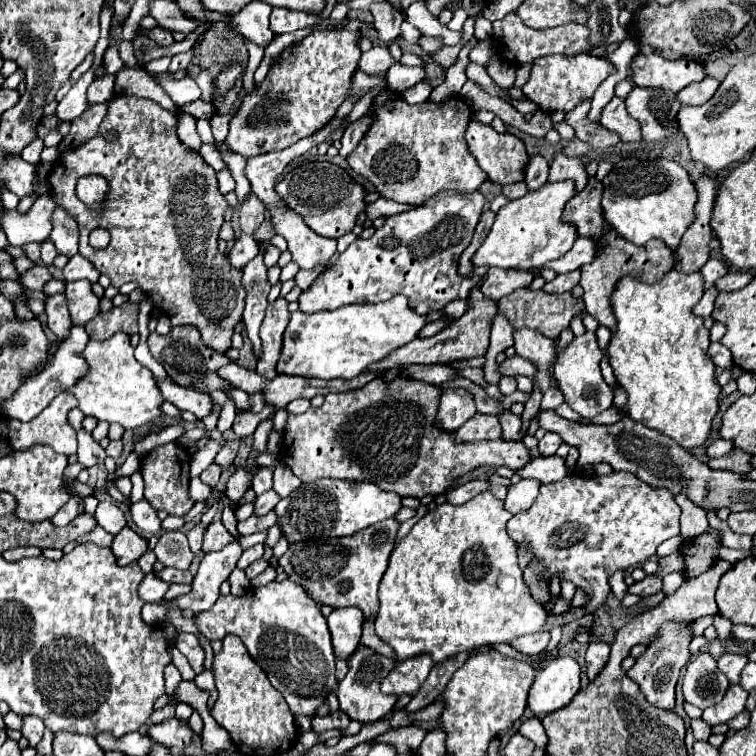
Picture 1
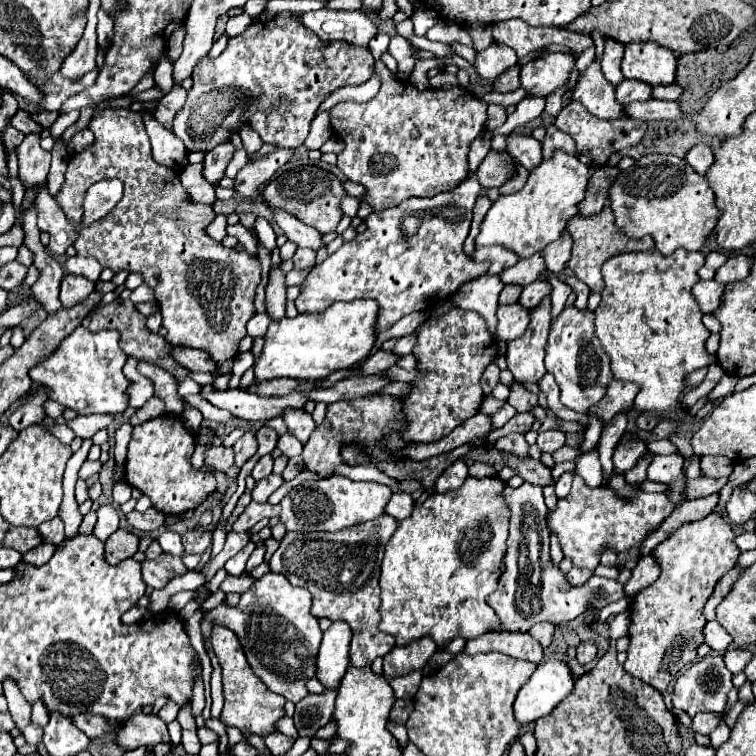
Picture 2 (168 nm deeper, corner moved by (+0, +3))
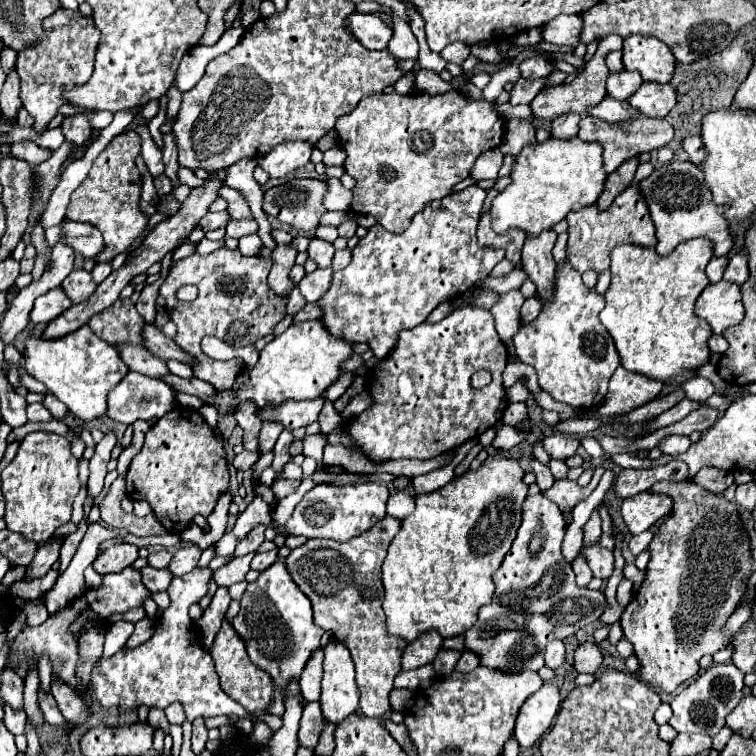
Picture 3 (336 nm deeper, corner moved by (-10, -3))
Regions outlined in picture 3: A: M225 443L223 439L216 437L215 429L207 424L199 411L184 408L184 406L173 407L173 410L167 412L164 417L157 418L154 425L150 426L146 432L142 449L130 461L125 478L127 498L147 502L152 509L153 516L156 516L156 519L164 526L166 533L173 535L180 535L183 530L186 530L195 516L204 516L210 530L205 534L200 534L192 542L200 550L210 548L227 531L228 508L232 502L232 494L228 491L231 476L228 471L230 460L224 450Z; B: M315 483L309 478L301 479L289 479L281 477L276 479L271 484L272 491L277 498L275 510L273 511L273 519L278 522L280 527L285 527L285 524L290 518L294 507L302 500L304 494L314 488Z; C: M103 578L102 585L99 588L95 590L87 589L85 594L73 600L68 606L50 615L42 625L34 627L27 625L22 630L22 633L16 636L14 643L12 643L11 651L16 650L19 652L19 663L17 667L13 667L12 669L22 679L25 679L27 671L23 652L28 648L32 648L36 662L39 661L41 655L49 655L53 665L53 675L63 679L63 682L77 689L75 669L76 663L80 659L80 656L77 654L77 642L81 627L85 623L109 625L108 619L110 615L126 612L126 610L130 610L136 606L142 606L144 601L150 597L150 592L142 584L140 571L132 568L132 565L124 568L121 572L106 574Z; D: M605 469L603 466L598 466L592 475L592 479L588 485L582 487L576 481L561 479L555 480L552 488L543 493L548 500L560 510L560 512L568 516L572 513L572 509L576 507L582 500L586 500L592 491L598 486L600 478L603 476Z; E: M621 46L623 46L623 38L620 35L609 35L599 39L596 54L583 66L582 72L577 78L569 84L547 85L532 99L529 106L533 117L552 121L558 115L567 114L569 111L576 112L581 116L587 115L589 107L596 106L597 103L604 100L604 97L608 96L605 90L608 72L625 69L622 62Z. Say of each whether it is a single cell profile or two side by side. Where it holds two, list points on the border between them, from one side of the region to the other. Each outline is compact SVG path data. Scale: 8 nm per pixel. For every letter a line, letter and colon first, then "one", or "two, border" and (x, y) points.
A: two, border (227, 489), (218, 495), (207, 519)
B: two, border (302, 480), (294, 491), (277, 499)
C: one
D: one
E: two, border (620, 51), (613, 50), (604, 57), (605, 66), (609, 70)

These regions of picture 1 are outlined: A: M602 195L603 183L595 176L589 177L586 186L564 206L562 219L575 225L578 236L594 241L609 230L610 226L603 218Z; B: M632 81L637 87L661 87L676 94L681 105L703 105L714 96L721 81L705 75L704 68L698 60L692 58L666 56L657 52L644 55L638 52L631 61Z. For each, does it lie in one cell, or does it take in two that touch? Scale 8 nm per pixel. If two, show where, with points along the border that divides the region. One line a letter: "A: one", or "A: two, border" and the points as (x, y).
A: one
B: two, border (706, 75), (704, 78), (684, 86), (675, 93)

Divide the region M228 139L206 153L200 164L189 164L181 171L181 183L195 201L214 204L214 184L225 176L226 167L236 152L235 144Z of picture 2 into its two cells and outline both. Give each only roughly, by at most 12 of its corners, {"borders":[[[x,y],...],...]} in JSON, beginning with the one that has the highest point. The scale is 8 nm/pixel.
{"borders":[[[217,144],[203,159],[203,174],[214,185],[225,176],[235,144]],[[204,163],[189,164],[181,183],[195,201],[214,204],[215,188],[204,177]]]}

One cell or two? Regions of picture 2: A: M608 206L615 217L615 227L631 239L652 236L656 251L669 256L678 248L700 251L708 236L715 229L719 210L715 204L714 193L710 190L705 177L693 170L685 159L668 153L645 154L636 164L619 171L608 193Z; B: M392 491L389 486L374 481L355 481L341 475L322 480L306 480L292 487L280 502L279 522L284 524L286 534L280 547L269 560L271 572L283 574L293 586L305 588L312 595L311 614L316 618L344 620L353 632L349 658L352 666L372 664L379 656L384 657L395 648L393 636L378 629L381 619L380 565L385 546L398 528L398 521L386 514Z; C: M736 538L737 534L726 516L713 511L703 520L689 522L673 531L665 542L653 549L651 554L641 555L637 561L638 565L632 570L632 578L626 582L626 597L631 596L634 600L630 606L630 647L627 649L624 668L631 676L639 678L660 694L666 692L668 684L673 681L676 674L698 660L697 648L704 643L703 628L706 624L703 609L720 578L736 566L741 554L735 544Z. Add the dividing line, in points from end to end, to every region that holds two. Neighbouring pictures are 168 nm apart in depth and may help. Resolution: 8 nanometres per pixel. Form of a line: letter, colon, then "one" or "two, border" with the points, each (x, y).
A: one
B: two, border (385, 513), (374, 519), (343, 527), (333, 532), (287, 531)
C: two, border (651, 553), (659, 563), (661, 572), (654, 581), (641, 589), (633, 597)

